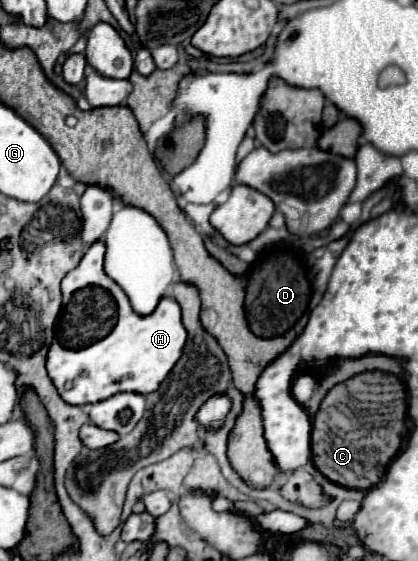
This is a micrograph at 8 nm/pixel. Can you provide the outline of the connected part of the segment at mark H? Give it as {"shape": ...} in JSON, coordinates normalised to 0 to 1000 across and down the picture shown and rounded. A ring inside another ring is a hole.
{"shape":[[[244,430],[220,433],[187,476],[158,487],[144,512],[148,554],[129,601],[144,619],[129,619],[124,608],[110,658],[144,708],[167,722],[249,715],[292,697],[340,704],[373,697],[431,640],[445,611],[431,544],[397,529],[364,561],[325,561],[301,522],[249,487],[249,451],[254,440]]]}

